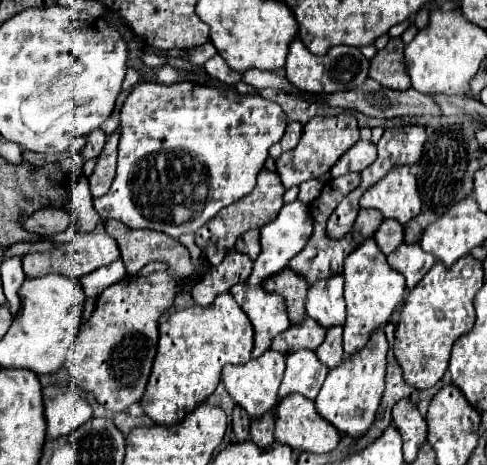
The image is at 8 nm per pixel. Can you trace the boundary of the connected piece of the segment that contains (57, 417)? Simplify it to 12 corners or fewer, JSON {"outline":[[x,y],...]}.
{"outline":[[46,386],[42,400],[48,438],[66,436],[92,418],[74,390]]}

